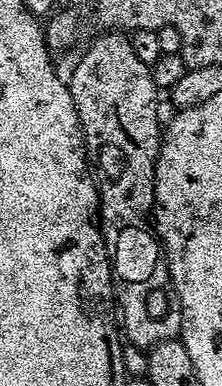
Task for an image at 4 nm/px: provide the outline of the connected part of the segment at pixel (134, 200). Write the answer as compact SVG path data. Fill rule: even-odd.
M108 29L103 33L105 35L98 36L85 49L84 56L77 61L72 76L67 76L66 82L74 97L74 109L78 109L84 148L88 151L90 167L96 181L98 222L112 261L112 290L114 303L122 320L122 335L129 344L147 349L167 339L177 338L182 325L180 302L172 288L168 261L163 254L158 253L158 240L150 230L152 209L156 206L156 158L162 138L162 119L160 123L160 111L156 108L158 88L152 80L151 66L138 61L134 49L130 49L128 35L116 29Z

